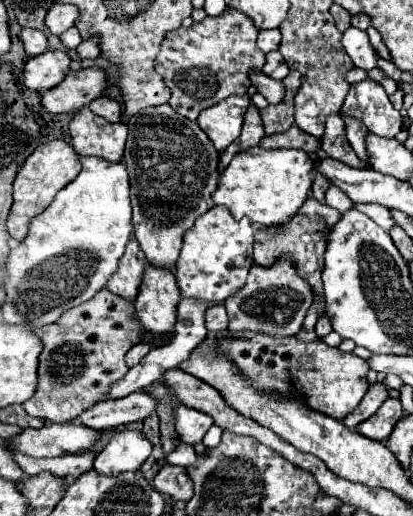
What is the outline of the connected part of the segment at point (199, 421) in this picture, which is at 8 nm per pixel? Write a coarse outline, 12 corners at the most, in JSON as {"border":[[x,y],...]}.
{"border":[[177,405],[177,433],[189,445],[203,439],[211,417]]}

